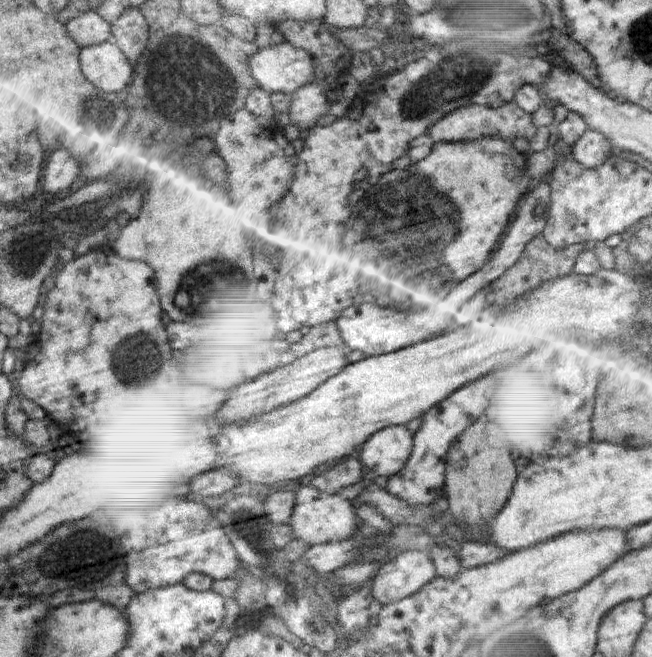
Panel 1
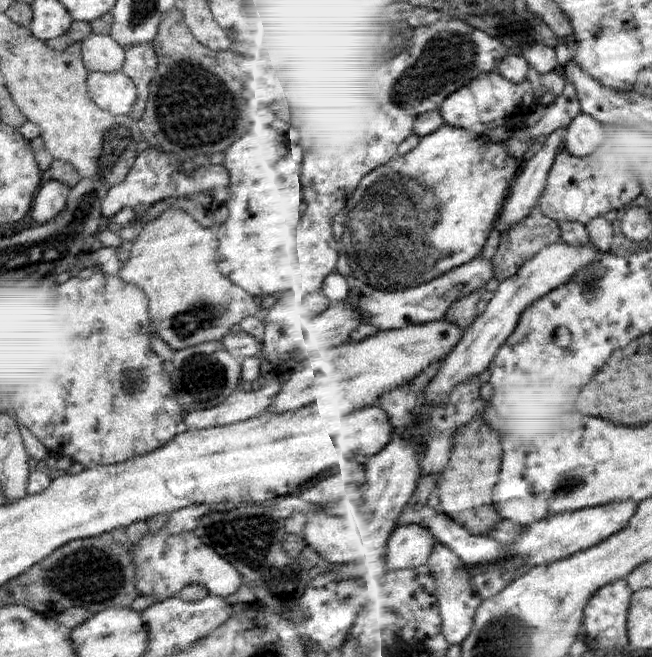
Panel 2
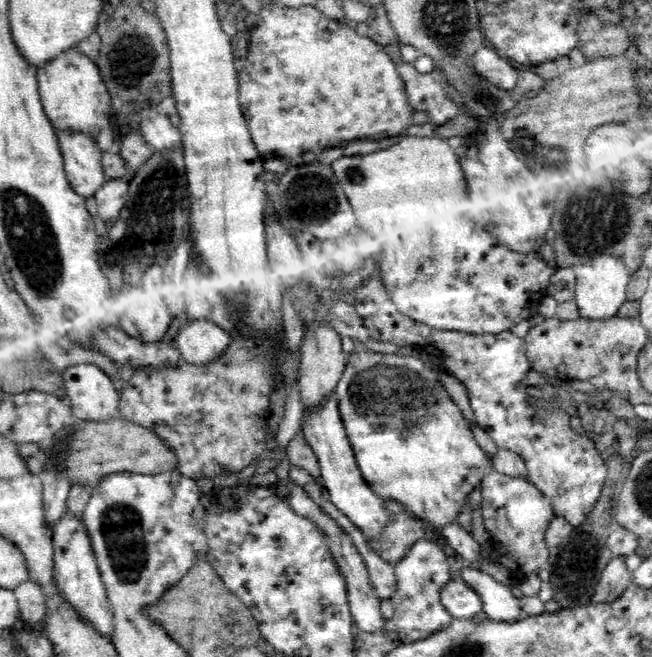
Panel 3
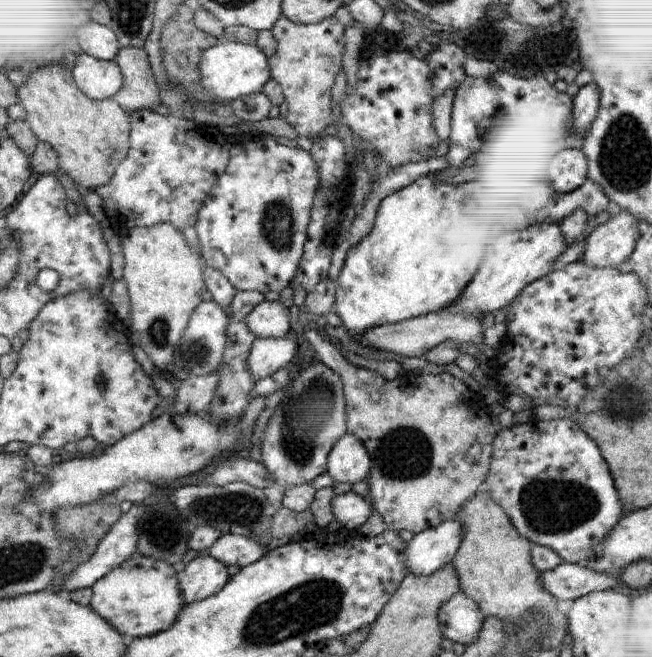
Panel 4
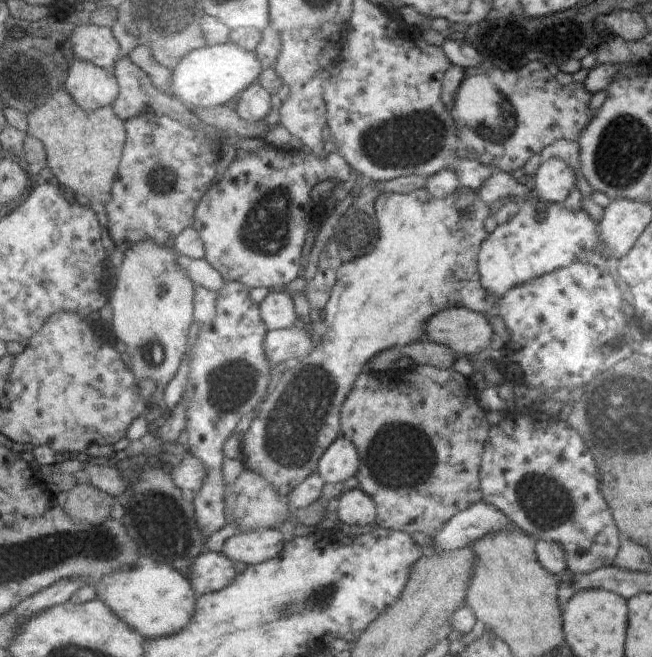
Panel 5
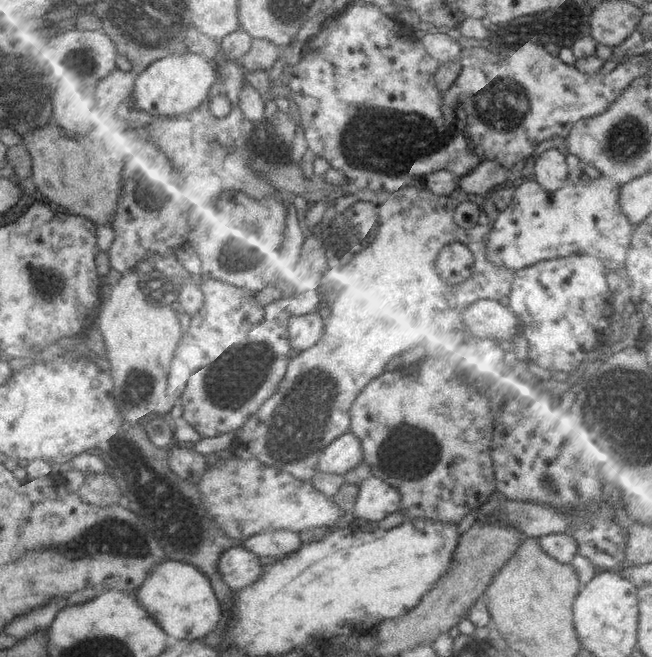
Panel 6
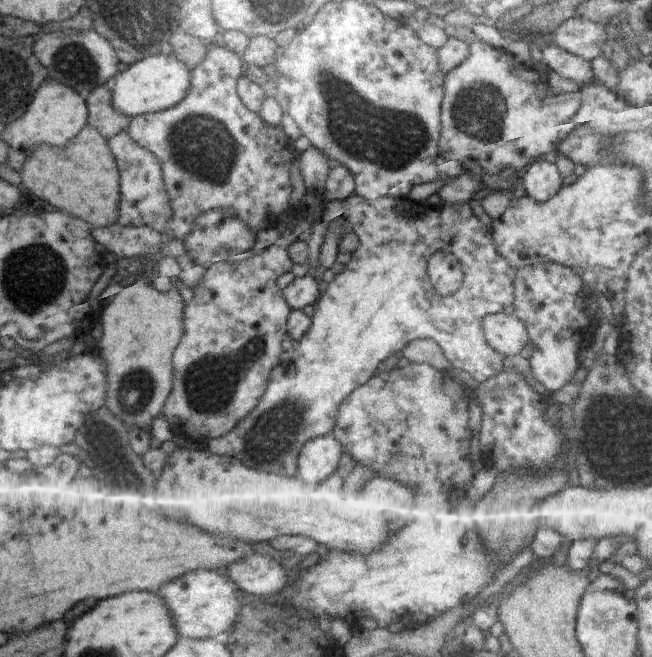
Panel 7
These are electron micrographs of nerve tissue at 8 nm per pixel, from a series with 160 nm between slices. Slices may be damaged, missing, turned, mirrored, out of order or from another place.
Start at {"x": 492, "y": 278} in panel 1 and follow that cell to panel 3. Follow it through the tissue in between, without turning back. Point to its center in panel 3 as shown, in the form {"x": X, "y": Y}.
{"x": 497, "y": 603}

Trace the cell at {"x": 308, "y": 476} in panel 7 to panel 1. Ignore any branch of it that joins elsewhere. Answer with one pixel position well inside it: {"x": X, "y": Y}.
{"x": 385, "y": 454}

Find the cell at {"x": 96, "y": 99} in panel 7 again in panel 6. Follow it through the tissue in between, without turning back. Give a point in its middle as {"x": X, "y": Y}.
{"x": 116, "y": 111}

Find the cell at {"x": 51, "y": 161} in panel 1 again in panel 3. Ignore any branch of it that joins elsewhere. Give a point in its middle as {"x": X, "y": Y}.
{"x": 493, "y": 70}

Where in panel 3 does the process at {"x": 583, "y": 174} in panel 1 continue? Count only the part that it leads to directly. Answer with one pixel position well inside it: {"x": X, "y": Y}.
{"x": 419, "y": 576}

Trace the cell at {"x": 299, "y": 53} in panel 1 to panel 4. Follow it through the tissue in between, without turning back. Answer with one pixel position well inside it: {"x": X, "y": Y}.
{"x": 230, "y": 70}

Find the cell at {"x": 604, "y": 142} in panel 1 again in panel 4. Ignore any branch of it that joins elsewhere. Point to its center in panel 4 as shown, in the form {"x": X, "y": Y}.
{"x": 569, "y": 169}

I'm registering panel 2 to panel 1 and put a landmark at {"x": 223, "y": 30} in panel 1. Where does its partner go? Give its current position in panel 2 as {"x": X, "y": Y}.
{"x": 233, "y": 53}

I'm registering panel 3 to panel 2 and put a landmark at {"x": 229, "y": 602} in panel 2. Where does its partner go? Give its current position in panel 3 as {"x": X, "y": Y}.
{"x": 83, "y": 195}

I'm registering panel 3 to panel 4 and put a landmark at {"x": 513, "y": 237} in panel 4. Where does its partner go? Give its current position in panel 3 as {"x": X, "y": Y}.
{"x": 397, "y": 524}

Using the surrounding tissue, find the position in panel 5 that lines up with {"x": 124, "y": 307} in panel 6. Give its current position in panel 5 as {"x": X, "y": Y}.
{"x": 129, "y": 295}

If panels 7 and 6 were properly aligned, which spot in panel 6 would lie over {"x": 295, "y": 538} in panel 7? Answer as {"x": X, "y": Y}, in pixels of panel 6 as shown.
{"x": 292, "y": 536}

